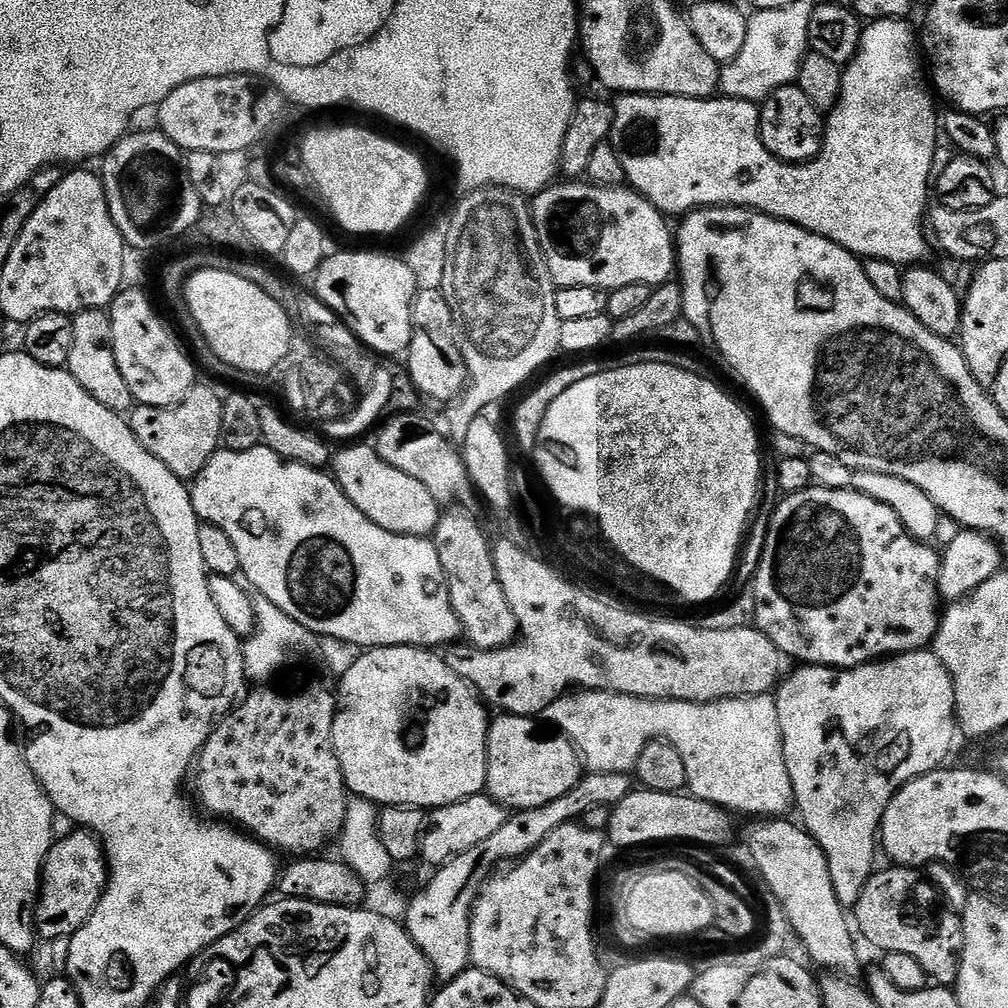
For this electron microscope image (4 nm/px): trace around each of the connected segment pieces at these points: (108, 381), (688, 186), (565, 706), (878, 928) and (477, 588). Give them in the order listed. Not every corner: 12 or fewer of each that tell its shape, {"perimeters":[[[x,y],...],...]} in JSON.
{"perimeters":[[[103,308],[72,316],[66,370],[110,410],[134,401]],[[873,20],[824,145],[751,100],[624,94],[610,143],[665,217],[764,212],[916,266],[938,112],[918,32]],[[576,690],[542,714],[593,772],[682,754],[691,795],[793,807],[771,695],[709,704]],[[919,868],[873,871],[859,935],[955,985],[964,922]],[[463,507],[434,543],[463,639],[495,652],[520,636],[493,545]]]}

